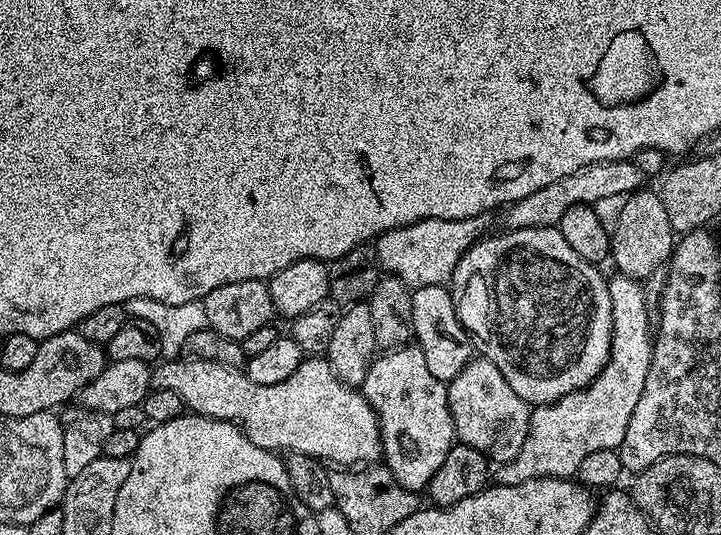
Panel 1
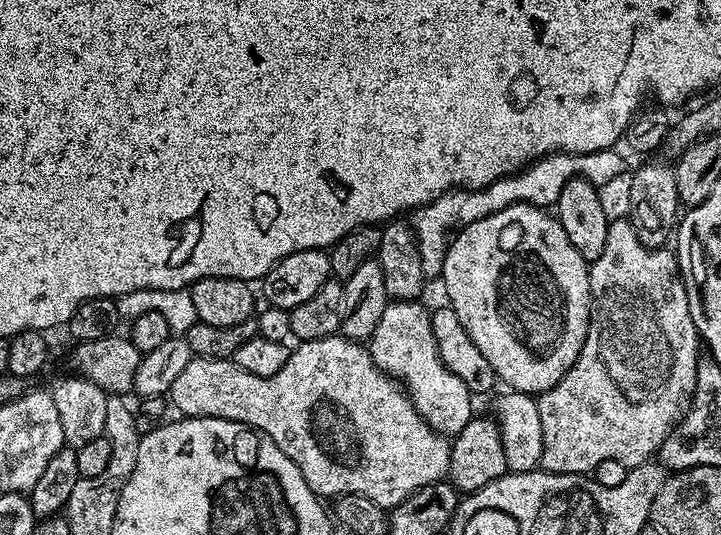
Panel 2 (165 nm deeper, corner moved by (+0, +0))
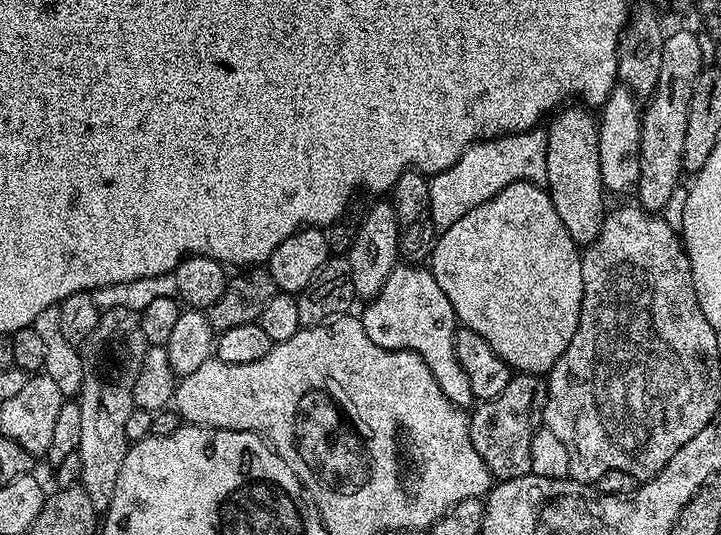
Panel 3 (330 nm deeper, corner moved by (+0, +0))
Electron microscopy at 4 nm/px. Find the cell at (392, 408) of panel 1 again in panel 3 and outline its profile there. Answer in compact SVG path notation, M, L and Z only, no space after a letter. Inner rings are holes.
M412 262L401 263L390 278L386 278L380 293L363 307L364 313L359 313L358 319L366 330L366 338L370 338L374 346L418 354L422 362L430 366L430 374L434 374L442 394L446 394L450 402L465 410L473 407L470 381L458 363L458 354L454 354L454 334L458 327L454 306L450 306L450 298L446 298L431 270Z

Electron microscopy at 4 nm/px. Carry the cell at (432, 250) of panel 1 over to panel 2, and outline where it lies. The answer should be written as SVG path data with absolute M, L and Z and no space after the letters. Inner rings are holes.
M611 147L590 154L552 152L541 160L535 160L527 168L498 178L485 188L444 192L428 204L413 208L410 223L418 242L418 254L422 254L422 270L425 277L439 277L443 273L446 250L453 235L461 228L470 226L470 222L478 218L498 214L498 210L506 210L506 206L515 204L533 204L536 208L551 209L558 202L558 194L562 194L562 186L574 179L590 182L601 190L607 189L607 184L614 183L624 172L624 156L616 151L615 147Z

